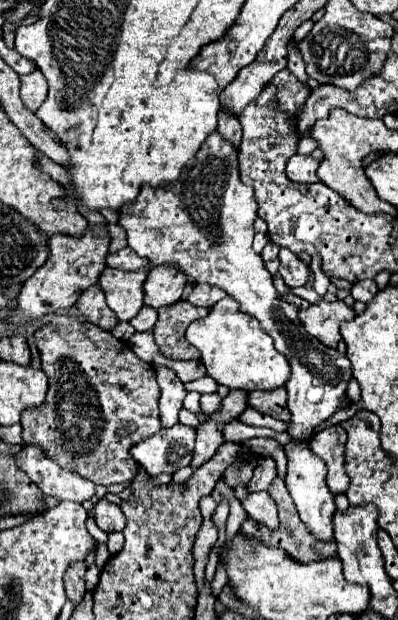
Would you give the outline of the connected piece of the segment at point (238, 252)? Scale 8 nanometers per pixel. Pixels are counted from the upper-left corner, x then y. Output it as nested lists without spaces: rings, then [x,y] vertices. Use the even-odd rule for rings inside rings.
[[[214,131],[202,143],[196,157],[182,167],[182,173],[174,183],[158,187],[142,185],[138,197],[126,203],[118,213],[118,223],[128,233],[128,245],[140,257],[150,261],[134,273],[124,273],[120,269],[102,271],[98,283],[106,291],[106,303],[120,321],[130,321],[142,309],[142,303],[138,303],[138,285],[144,281],[148,271],[168,265],[198,283],[222,287],[240,303],[242,311],[260,321],[262,329],[272,337],[274,347],[288,359],[292,367],[292,375],[286,383],[288,409],[292,413],[288,435],[294,443],[284,445],[288,459],[284,483],[294,499],[300,519],[308,525],[312,535],[322,541],[332,541],[332,515],[336,511],[334,495],[326,485],[326,463],[312,453],[308,443],[316,427],[332,417],[346,401],[352,367],[346,355],[318,343],[318,339],[302,329],[302,323],[298,323],[298,309],[294,305],[278,299],[272,275],[266,271],[262,257],[252,249],[256,199],[254,189],[240,181],[238,149]]]

